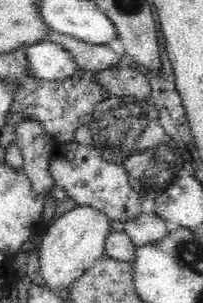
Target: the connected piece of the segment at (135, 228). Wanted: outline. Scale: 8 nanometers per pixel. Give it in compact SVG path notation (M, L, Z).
M141 212L137 220L123 222L124 231L136 246L161 243L168 236L171 225L154 213Z

